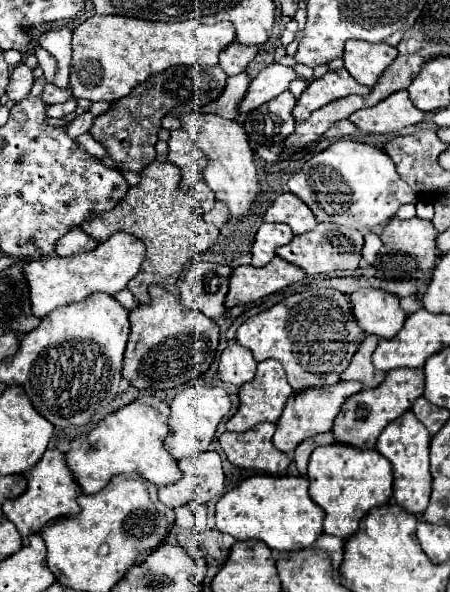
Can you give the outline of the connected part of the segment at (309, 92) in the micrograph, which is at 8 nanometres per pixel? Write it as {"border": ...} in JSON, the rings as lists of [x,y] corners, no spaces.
{"border":[[[345,68],[337,70],[337,72],[327,72],[323,78],[313,80],[307,90],[301,94],[301,98],[297,100],[295,108],[293,108],[293,116],[295,120],[305,120],[309,118],[311,112],[319,110],[321,106],[345,98],[349,94],[369,94],[371,88],[359,84]]]}

